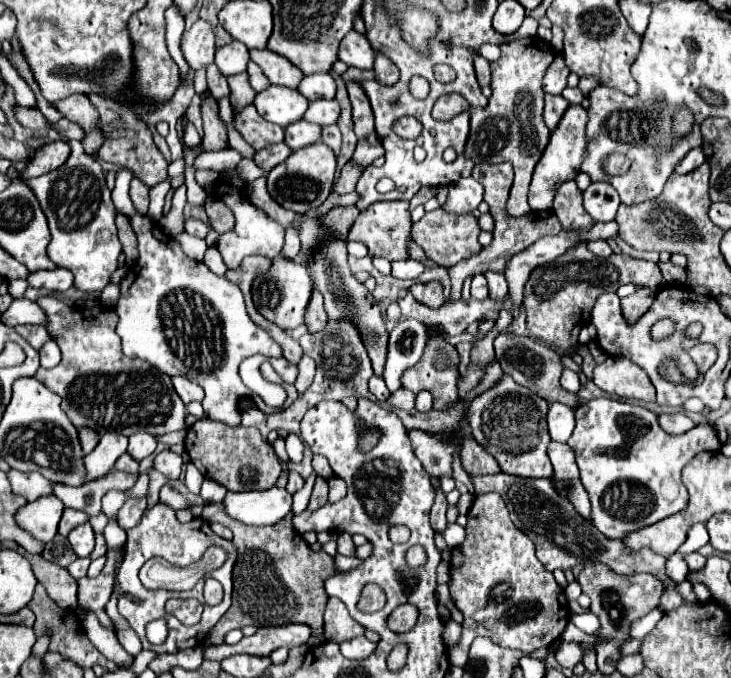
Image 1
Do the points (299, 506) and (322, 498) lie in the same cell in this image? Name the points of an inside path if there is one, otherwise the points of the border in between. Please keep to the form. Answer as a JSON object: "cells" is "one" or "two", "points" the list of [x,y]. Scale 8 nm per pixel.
{"cells":"two","points":[[307,509],[311,498],[313,485],[317,476]]}

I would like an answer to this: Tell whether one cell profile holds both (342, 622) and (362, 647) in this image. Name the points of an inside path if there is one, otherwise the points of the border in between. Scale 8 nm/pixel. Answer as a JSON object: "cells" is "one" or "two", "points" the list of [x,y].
{"cells":"two","points":[[339,645],[342,642],[350,641],[354,638],[357,638],[358,636],[364,635]]}

